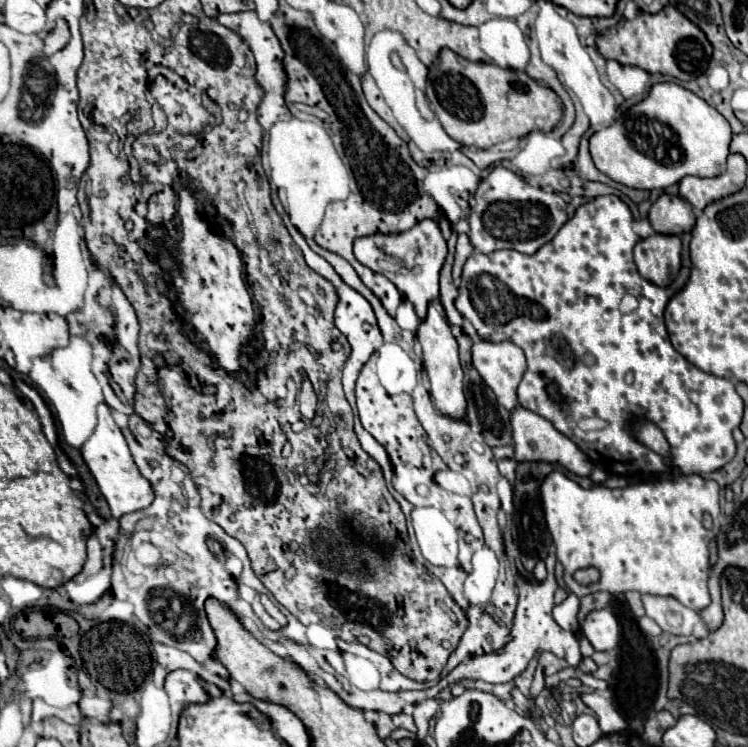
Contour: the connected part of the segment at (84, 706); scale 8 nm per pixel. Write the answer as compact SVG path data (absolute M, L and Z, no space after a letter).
M83 696L83 700L79 700L79 708L89 718L109 722L109 706L97 696Z

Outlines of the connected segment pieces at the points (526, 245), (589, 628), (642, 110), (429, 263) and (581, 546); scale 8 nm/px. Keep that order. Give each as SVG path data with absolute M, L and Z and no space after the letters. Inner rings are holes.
M495 166L489 176L479 182L469 212L469 240L475 250L489 254L501 248L511 248L523 254L535 254L545 242L549 242L557 230L567 222L565 200L555 192L529 186L515 172Z
M607 608L589 612L589 616L585 616L585 620L581 624L581 632L585 638L589 638L589 642L593 644L595 650L601 650L601 652L611 650L619 642L617 616Z
M657 82L623 118L595 132L589 138L589 150L597 170L611 180L639 190L663 190L689 174L701 178L723 174L731 134L725 116L697 94L675 82Z
M421 220L413 228L397 234L377 232L373 236L361 236L353 242L353 252L363 266L387 276L405 300L415 306L417 316L425 318L427 304L439 298L439 270L447 256L447 242L435 220Z
M555 470L541 486L541 500L547 528L557 548L557 560L565 566L569 592L585 596L599 590L611 594L637 590L675 596L697 612L709 606L709 540L717 534L717 518L721 514L717 482L697 474L675 474L675 480L661 478L625 488L607 488L601 484L581 488L563 472ZM703 512L713 516L715 528L703 528ZM585 566L595 566L601 572L601 578L587 586L573 578L575 570Z

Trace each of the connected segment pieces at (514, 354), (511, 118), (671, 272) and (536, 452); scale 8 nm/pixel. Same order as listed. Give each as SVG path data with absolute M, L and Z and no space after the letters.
M473 342L473 366L507 410L517 406L517 386L527 368L525 354L513 342Z
M443 48L437 56L437 62L429 68L425 96L445 132L459 144L477 148L489 148L509 138L521 138L533 130L549 132L563 114L561 106L557 104L557 94L549 86L539 86L531 76L527 76L527 72L501 68L493 62L471 62L449 48Z
M653 234L635 244L639 274L657 284L669 286L681 268L681 238L677 234Z
M517 406L511 412L511 428L513 428L513 446L515 446L515 460L523 462L523 460L545 460L551 464L561 464L567 470L579 474L579 476L589 476L593 470L593 464L589 462L589 458L577 448L575 442L571 442L567 436L563 436L561 432L555 430L555 426L545 420L543 416L537 416L535 412L529 412L527 408Z

